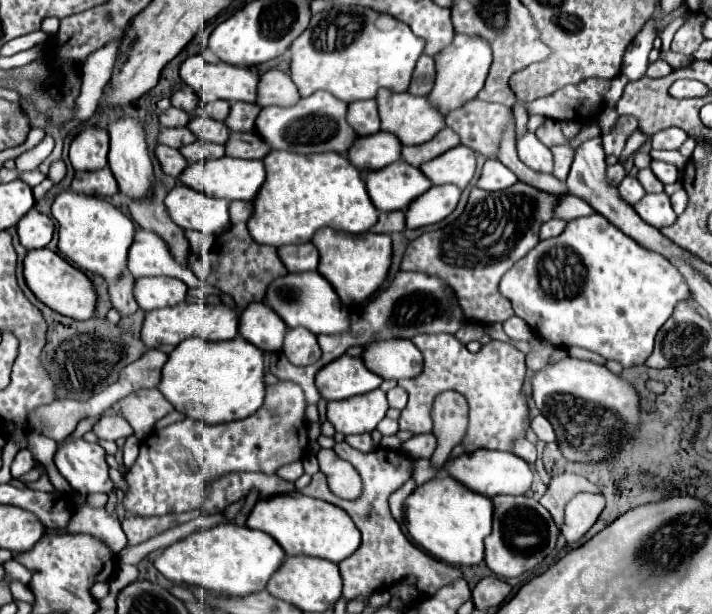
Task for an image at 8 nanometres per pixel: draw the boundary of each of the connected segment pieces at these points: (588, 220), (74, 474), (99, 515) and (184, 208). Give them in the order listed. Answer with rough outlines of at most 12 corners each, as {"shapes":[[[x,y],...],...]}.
{"shapes":[[[598,213],[498,291],[540,339],[624,367],[690,295]],[[82,437],[58,443],[54,463],[82,495],[114,489],[106,451]],[[88,503],[60,533],[88,533],[116,555],[128,543],[120,521]],[[176,185],[164,199],[182,229],[222,235],[228,201]]]}

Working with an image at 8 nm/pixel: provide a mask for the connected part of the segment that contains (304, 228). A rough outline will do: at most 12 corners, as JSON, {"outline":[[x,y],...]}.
{"outline":[[270,151],[248,231],[274,247],[378,211],[340,153]]}

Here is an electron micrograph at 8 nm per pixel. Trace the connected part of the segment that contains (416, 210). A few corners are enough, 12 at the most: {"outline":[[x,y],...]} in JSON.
{"outline":[[430,187],[406,209],[406,227],[442,221],[456,209],[462,191]]}

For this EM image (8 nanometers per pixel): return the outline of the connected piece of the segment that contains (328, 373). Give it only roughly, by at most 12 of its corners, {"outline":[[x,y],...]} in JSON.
{"outline":[[360,357],[322,367],[316,387],[326,401],[378,389],[382,377]]}

